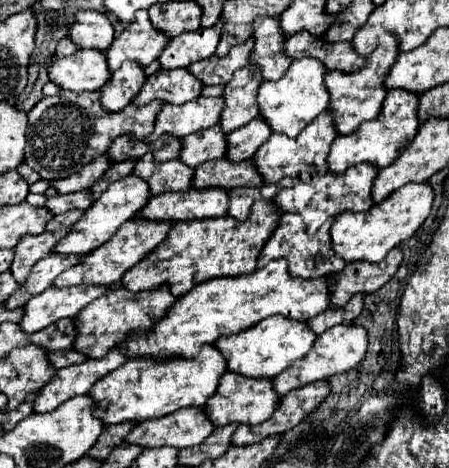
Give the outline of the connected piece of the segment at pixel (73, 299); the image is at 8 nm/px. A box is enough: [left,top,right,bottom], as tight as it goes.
[20,288,106,334]

